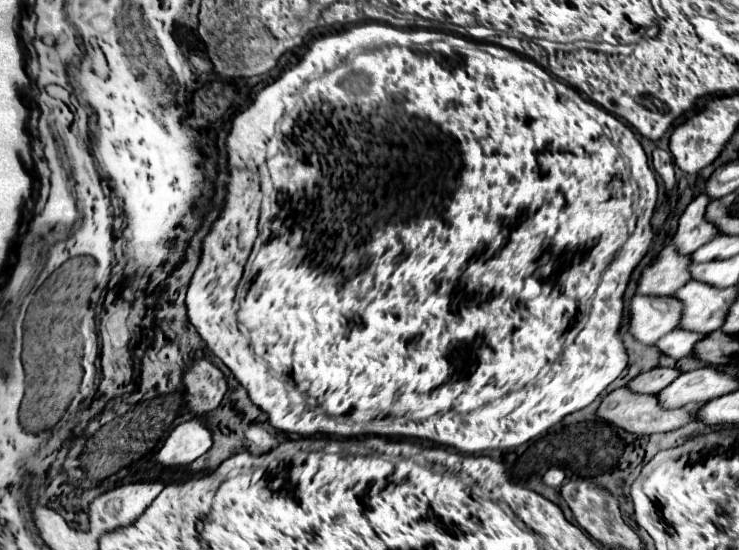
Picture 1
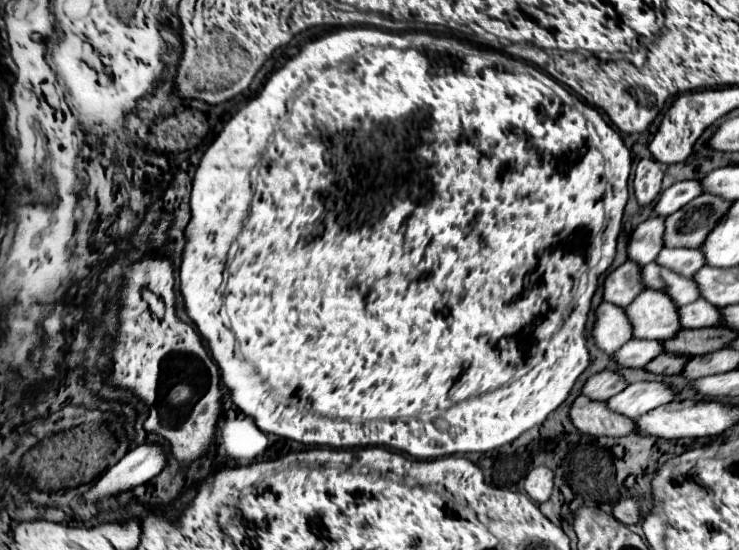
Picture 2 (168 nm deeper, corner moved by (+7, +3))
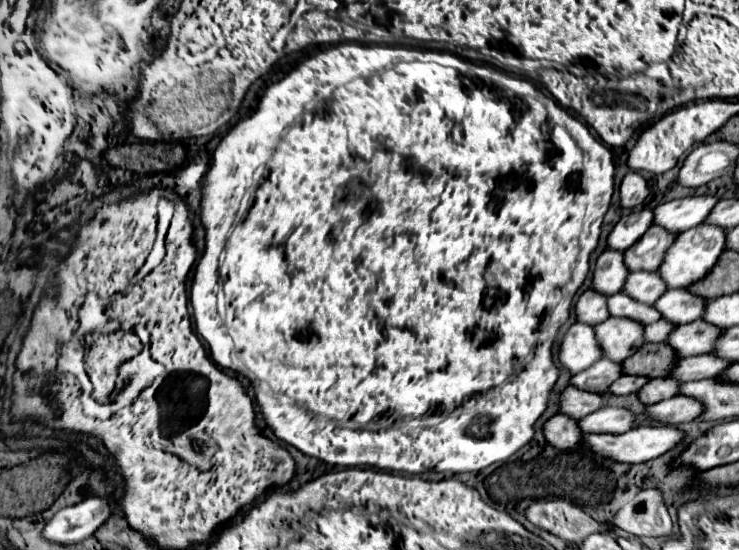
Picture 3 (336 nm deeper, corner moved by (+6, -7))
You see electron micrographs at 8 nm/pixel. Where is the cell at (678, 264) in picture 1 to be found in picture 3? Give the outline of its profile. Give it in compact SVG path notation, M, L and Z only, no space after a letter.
M586 290L578 298L578 302L574 306L578 320L586 322L586 324L600 324L602 320L608 320L610 312L608 312L606 300L608 300L606 294L594 292L594 290Z

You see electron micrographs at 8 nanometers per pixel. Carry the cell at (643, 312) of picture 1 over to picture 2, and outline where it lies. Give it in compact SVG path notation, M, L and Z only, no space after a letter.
M601 302L595 310L595 324L591 330L591 338L595 346L607 354L619 350L625 342L631 340L631 328L623 308L615 304Z

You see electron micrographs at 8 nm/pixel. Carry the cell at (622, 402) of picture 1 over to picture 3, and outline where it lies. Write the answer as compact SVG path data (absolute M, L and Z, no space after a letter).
M556 414L544 424L544 436L550 444L562 450L578 448L584 442L582 430L578 428L578 420L564 414Z

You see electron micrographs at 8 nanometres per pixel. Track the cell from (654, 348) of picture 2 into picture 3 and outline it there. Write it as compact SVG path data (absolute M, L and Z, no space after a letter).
M602 358L592 368L586 368L582 372L578 372L572 378L572 386L604 394L620 376L624 376L622 364L614 362L614 360L608 360L608 358Z

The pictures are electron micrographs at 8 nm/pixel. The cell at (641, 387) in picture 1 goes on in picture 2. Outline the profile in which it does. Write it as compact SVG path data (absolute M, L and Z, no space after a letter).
M603 370L599 374L593 374L585 386L581 388L581 394L585 394L591 400L609 400L611 396L619 394L621 390L627 388L627 382L613 370Z

